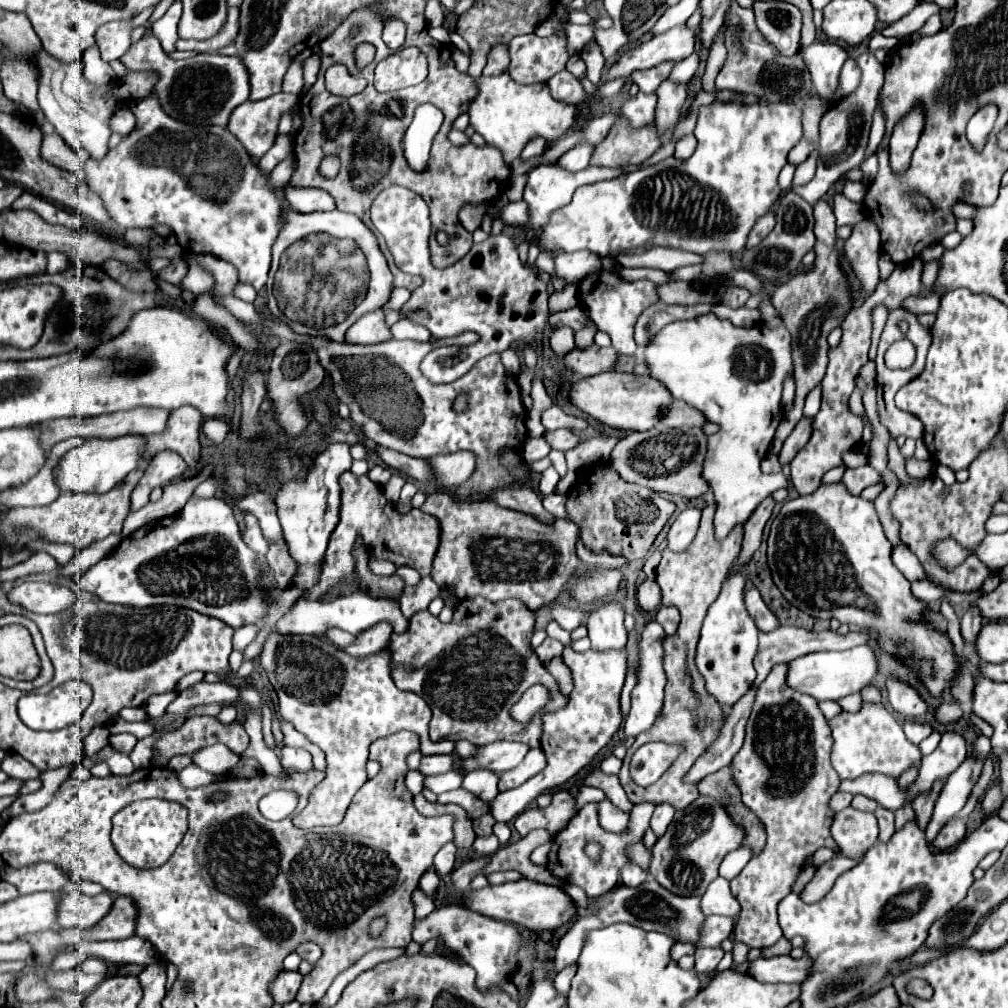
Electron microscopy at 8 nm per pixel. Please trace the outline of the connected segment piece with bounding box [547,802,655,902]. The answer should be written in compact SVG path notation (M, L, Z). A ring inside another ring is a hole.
M641 802L639 806L633 806L631 810L631 816L629 816L629 826L627 826L627 832L623 834L613 834L613 832L607 832L599 826L599 820L597 820L597 804L585 804L577 814L575 818L567 824L565 830L561 830L557 836L555 836L555 848L551 848L551 854L549 854L549 872L561 880L565 880L567 884L573 884L573 886L579 886L585 890L587 894L587 900L593 902L597 900L599 896L607 894L609 890L613 890L617 886L617 880L619 880L619 870L629 864L629 858L625 854L627 846L643 840L645 836L645 830L649 828L649 820L651 820L651 814L655 810L655 804L645 804ZM587 842L597 842L601 846L601 858L595 862L595 860L589 860L585 856L585 846Z

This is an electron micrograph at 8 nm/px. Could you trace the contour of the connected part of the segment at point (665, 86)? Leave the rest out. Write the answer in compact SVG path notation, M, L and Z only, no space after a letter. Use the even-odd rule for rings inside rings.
M665 80L657 90L657 106L655 106L655 128L659 130L661 146L669 144L675 132L675 126L681 118L683 104L687 100L687 86L673 84Z

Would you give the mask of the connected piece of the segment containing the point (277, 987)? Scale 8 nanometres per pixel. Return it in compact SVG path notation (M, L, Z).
M281 970L279 976L271 982L271 992L273 992L273 1000L277 1004L287 1004L291 1000L295 1000L295 994L301 986L301 972L289 972L289 970Z

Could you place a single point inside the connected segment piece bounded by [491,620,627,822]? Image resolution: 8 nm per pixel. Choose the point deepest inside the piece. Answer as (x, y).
(571, 737)

